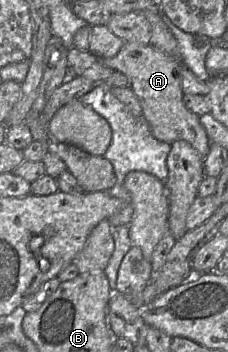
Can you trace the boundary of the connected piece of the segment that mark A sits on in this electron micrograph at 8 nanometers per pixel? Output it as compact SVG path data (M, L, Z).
M125 42L117 55L102 59L102 63L128 78L128 86L137 96L143 117L157 140L170 145L175 141L184 140L197 151L204 161L210 151L211 143L206 130L200 123L200 116L188 110L183 103L181 63L178 59L151 44Z

